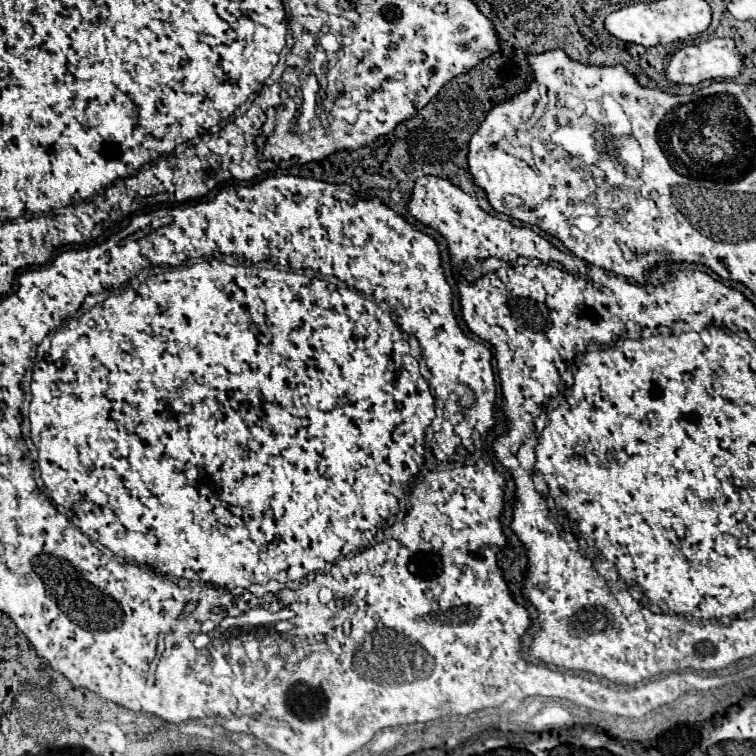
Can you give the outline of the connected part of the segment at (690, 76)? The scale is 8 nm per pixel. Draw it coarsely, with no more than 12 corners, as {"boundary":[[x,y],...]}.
{"boundary":[[731,38],[677,50],[667,78],[699,84],[743,70]]}

